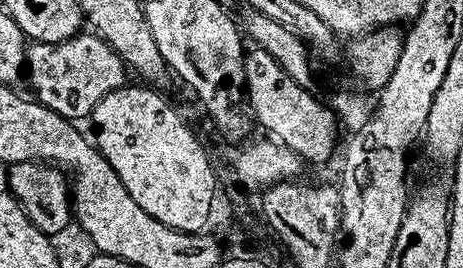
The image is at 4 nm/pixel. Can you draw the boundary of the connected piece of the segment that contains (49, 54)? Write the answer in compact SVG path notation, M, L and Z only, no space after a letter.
M81 32L65 42L32 42L26 50L26 79L28 78L32 85L35 100L71 120L87 119L107 94L125 85L124 73L124 61L116 55L114 48L110 48L110 44L95 32Z

